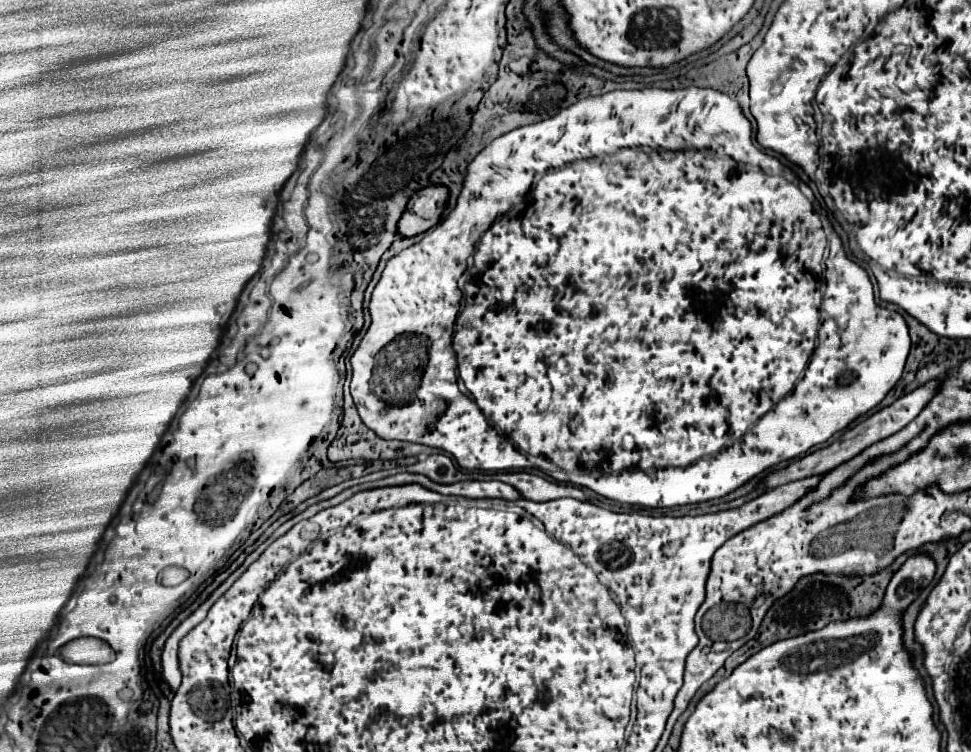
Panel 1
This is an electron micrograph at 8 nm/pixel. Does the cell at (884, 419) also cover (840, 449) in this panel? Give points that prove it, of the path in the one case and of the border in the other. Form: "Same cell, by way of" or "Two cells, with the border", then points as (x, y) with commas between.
Same cell, by way of (867, 438)

